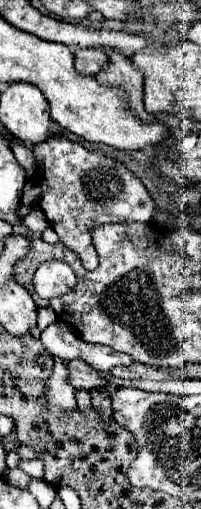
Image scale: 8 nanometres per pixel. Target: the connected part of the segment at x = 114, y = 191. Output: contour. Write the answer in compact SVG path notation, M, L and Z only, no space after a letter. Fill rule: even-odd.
M54 127L54 137L50 141L34 147L34 155L42 187L40 207L60 241L80 257L88 271L94 271L99 261L92 245L92 229L106 223L148 223L152 219L156 207L154 199L146 191L144 183L130 169L126 169L124 163L84 149L82 143L70 141L62 135L58 127Z

